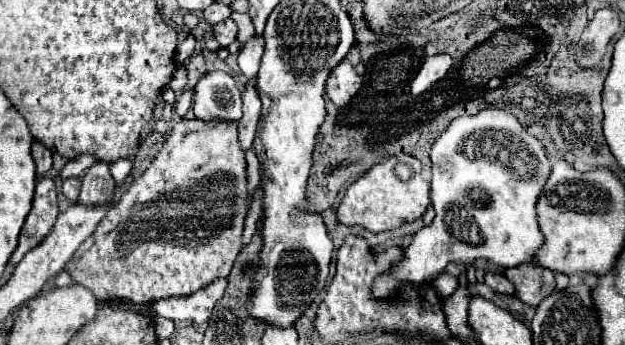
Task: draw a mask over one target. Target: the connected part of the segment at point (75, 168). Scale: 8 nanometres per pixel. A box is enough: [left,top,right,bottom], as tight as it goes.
[59,156,95,180]

